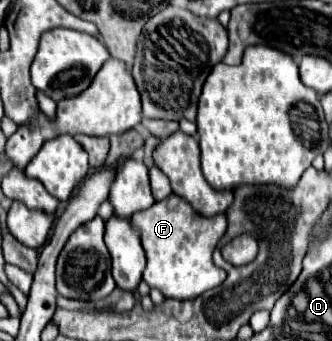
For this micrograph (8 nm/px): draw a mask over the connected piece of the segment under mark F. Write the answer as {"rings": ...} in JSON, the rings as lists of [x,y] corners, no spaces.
{"rings":[[[170,194],[166,200],[136,212],[132,224],[142,232],[142,246],[148,258],[142,278],[150,288],[158,288],[166,298],[192,300],[224,282],[226,272],[212,262],[212,252],[226,232],[226,214],[200,216],[188,200]]]}

